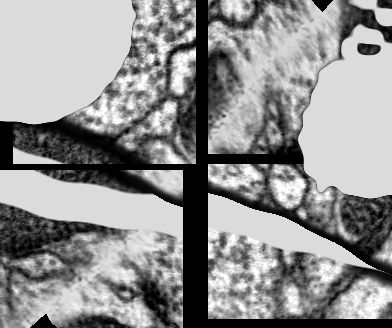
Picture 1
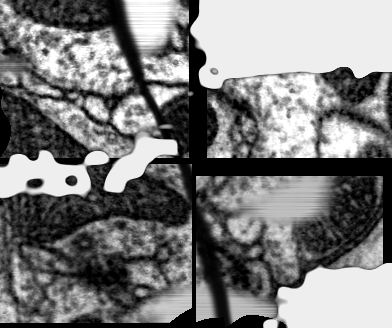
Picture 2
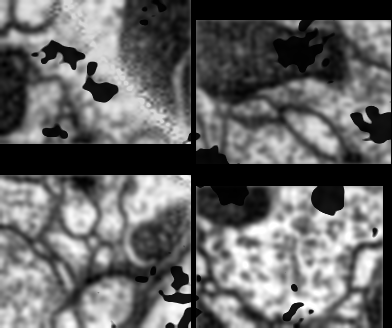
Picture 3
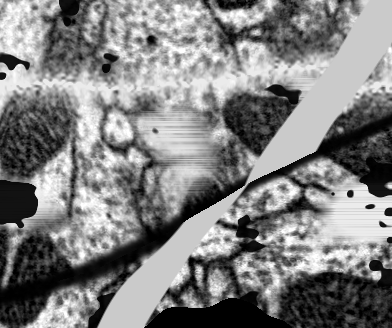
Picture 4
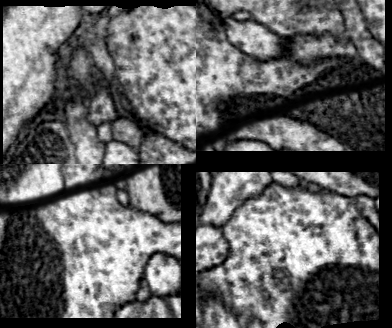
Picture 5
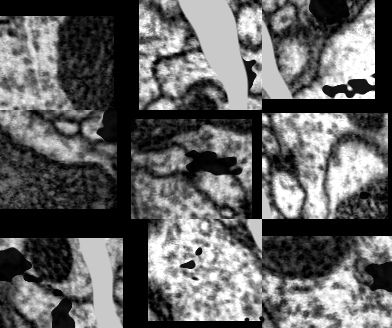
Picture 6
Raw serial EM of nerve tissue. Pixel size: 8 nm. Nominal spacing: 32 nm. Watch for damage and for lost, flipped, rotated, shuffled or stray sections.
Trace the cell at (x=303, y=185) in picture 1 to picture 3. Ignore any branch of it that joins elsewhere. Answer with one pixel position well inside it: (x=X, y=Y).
(x=79, y=214)

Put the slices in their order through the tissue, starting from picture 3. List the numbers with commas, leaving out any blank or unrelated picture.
3, 1, 6, 5, 4, 2

